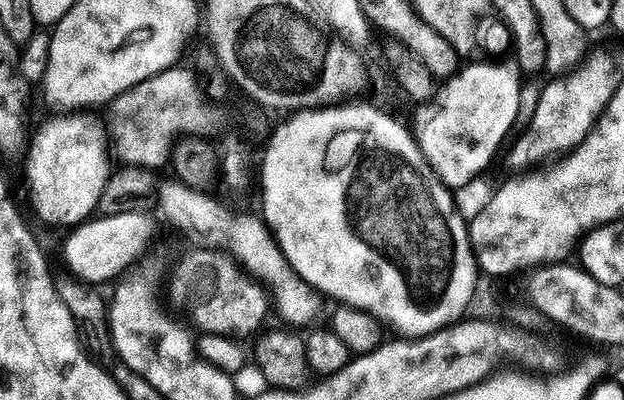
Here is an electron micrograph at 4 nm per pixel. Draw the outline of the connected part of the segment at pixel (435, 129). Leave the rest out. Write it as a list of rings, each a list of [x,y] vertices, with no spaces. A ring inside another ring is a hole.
[[[472,61],[446,79],[430,98],[416,105],[413,133],[419,150],[448,188],[467,186],[491,161],[515,126],[521,73],[514,61]]]

